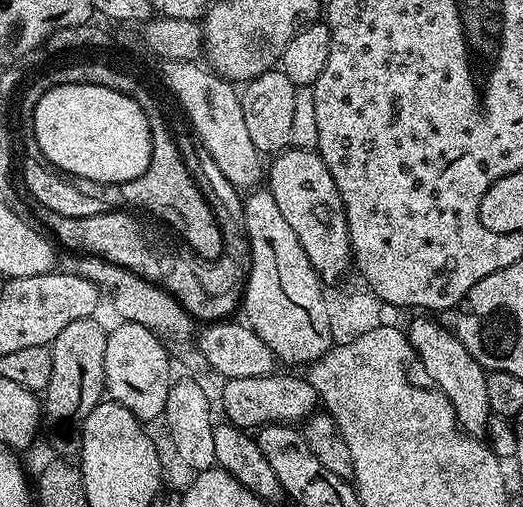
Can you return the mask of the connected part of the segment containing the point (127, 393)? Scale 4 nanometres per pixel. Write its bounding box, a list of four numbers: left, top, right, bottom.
[104,321,172,424]

